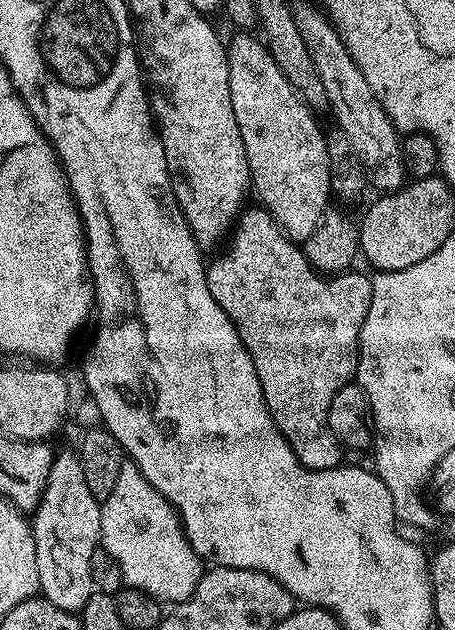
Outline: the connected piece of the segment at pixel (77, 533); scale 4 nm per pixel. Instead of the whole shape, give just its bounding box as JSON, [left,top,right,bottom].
[30,449,101,612]

